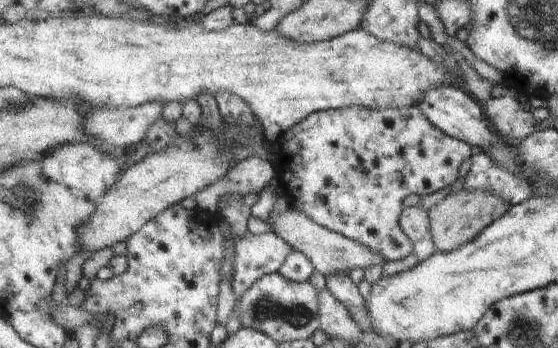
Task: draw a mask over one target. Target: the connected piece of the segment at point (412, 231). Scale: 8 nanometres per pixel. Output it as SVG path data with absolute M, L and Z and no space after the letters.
M419 205L405 207L399 224L413 242L413 253L418 258L418 263L424 262L438 251L432 236L430 211L423 210Z

